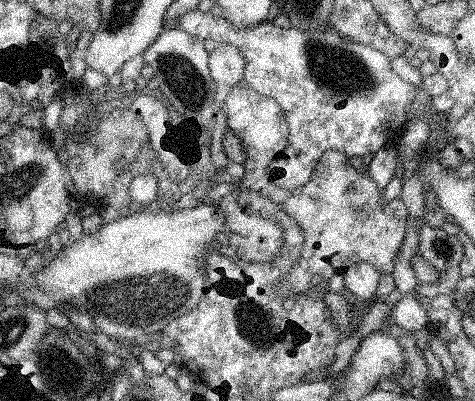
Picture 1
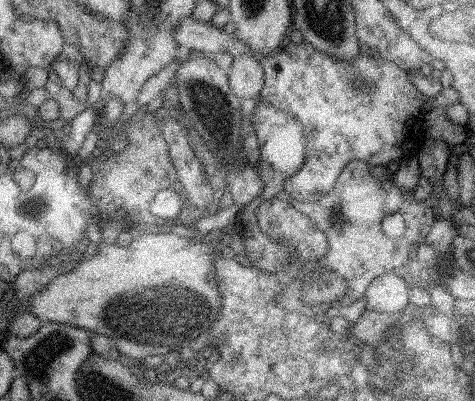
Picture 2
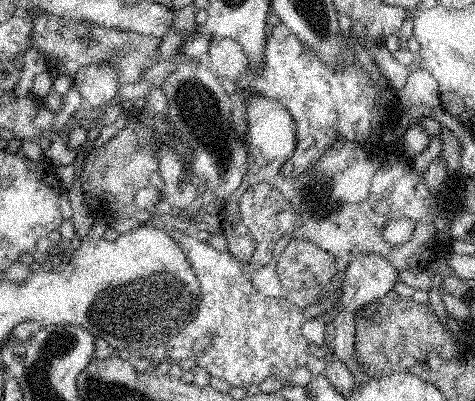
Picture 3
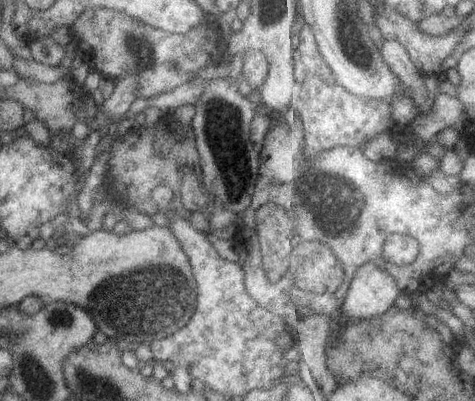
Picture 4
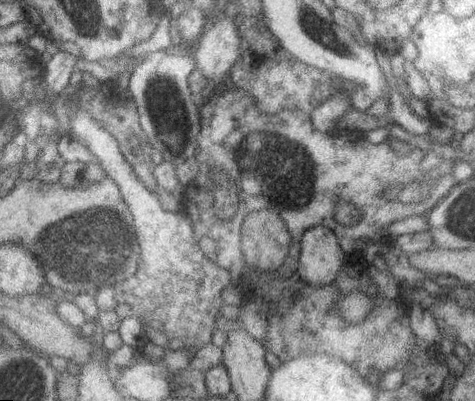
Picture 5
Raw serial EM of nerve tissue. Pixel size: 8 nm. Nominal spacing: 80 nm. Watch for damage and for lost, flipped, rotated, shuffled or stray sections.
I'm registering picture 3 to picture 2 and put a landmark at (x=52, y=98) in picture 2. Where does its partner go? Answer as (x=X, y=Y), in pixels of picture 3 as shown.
(x=26, y=96)

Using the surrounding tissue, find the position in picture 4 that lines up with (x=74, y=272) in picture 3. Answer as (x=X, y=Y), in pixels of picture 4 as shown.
(x=80, y=257)

